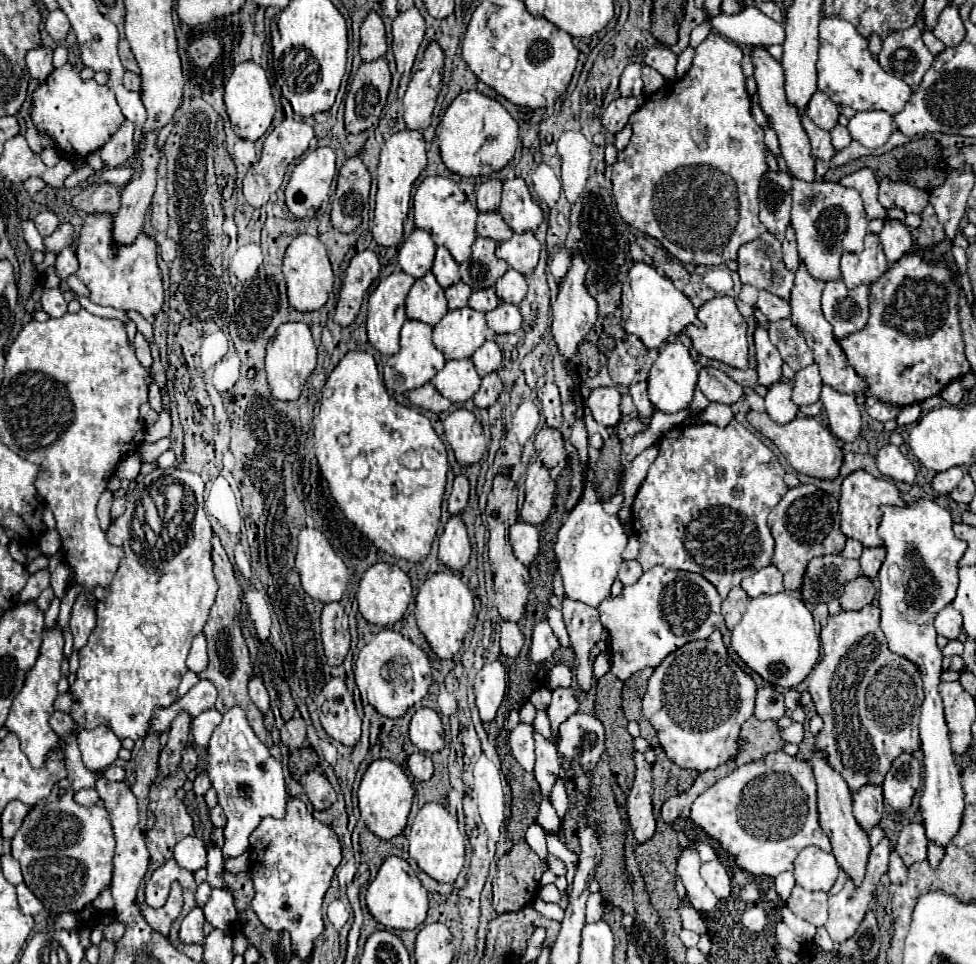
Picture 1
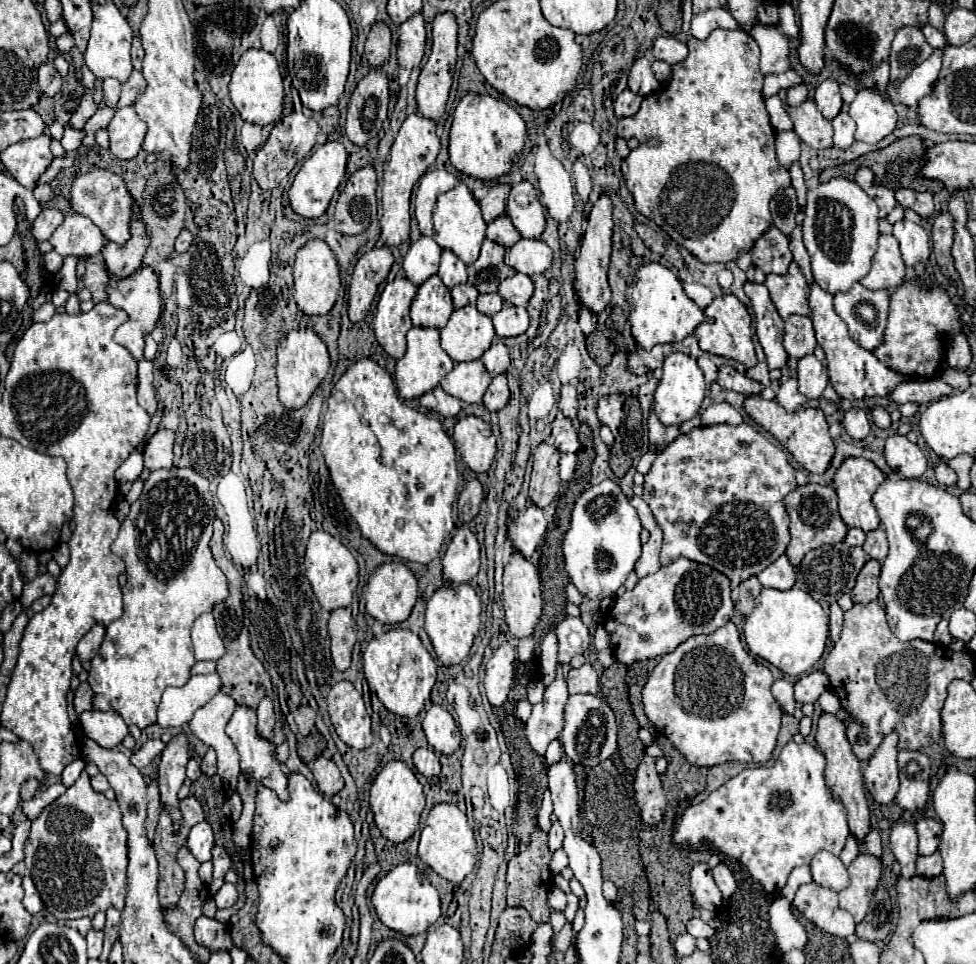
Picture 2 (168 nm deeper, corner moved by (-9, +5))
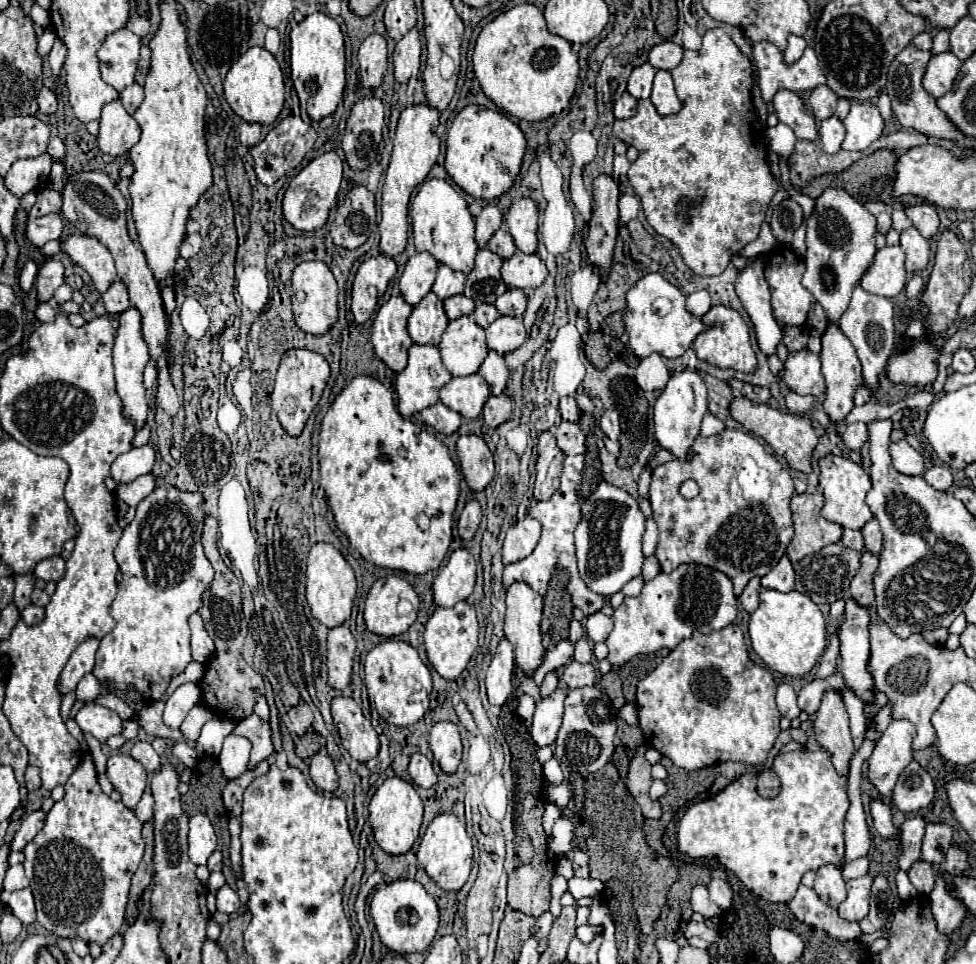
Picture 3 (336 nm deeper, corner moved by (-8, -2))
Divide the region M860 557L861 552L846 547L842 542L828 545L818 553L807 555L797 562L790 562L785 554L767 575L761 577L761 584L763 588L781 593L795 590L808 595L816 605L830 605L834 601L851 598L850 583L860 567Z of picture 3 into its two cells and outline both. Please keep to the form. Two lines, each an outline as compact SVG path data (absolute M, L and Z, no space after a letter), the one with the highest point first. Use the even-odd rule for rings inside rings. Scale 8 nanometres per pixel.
M842 542L824 547L818 553L793 562L795 591L808 595L816 605L830 605L840 599L851 598L850 583L860 567L861 552L846 547Z
M787 554L780 558L778 564L767 575L761 577L761 584L763 588L774 589L781 591L781 593L795 590L793 562L790 562Z

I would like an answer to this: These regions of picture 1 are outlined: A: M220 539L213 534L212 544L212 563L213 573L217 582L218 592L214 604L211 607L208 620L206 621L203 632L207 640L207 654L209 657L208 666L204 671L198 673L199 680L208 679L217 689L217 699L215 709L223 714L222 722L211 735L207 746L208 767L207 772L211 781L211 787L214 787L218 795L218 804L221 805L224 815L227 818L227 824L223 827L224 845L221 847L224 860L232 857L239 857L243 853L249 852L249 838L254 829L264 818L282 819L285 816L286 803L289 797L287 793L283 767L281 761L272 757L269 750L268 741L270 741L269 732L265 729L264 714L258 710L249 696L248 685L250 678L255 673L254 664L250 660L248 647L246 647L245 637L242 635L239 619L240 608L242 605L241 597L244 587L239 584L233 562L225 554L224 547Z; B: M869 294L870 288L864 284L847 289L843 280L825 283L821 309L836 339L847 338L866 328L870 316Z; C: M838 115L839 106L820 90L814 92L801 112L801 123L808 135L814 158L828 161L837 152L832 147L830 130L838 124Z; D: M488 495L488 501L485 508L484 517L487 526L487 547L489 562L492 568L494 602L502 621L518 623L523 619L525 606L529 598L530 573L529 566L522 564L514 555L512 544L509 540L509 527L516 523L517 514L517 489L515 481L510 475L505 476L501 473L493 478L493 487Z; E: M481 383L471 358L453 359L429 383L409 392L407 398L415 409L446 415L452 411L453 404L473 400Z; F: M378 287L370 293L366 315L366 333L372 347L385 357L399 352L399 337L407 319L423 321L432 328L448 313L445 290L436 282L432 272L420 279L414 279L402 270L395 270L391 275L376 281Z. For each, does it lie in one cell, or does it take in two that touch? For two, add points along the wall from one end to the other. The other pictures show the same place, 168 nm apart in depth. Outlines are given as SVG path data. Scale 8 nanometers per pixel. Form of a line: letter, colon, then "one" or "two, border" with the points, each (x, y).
A: two, border (223, 714), (232, 706), (239, 706), (244, 711), (247, 723), (253, 732), (267, 743)
B: one
C: two, border (804, 110), (819, 126), (829, 132)
D: one
E: two, border (429, 382), (441, 393), (453, 403)
F: two, border (417, 280), (405, 296), (404, 310), (407, 318)

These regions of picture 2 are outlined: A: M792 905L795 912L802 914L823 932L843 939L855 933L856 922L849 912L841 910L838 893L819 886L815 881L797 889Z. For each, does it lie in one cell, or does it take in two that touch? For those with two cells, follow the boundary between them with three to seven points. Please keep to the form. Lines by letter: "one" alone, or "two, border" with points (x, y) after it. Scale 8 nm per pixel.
A: one

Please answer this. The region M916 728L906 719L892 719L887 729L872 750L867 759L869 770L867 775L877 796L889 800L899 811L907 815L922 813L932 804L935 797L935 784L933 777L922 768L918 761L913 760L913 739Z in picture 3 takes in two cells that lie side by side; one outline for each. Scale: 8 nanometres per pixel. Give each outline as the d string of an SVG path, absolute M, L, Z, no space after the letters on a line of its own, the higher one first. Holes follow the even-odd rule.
M892 719L867 759L867 775L877 796L889 800L898 776L913 761L916 728L906 719Z
M913 760L902 774L894 787L890 803L907 815L922 813L932 804L935 797L933 777L922 768L918 761Z

